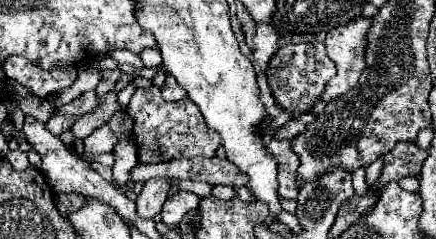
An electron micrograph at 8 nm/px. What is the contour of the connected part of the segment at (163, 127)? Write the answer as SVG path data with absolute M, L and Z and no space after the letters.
M152 85L150 89L136 89L136 93L130 99L130 105L126 107L126 113L134 121L130 139L138 149L140 163L158 163L178 157L192 159L192 155L216 157L216 151L222 143L220 135L214 129L206 127L202 113L188 97L168 103L162 99L160 87L156 85Z

